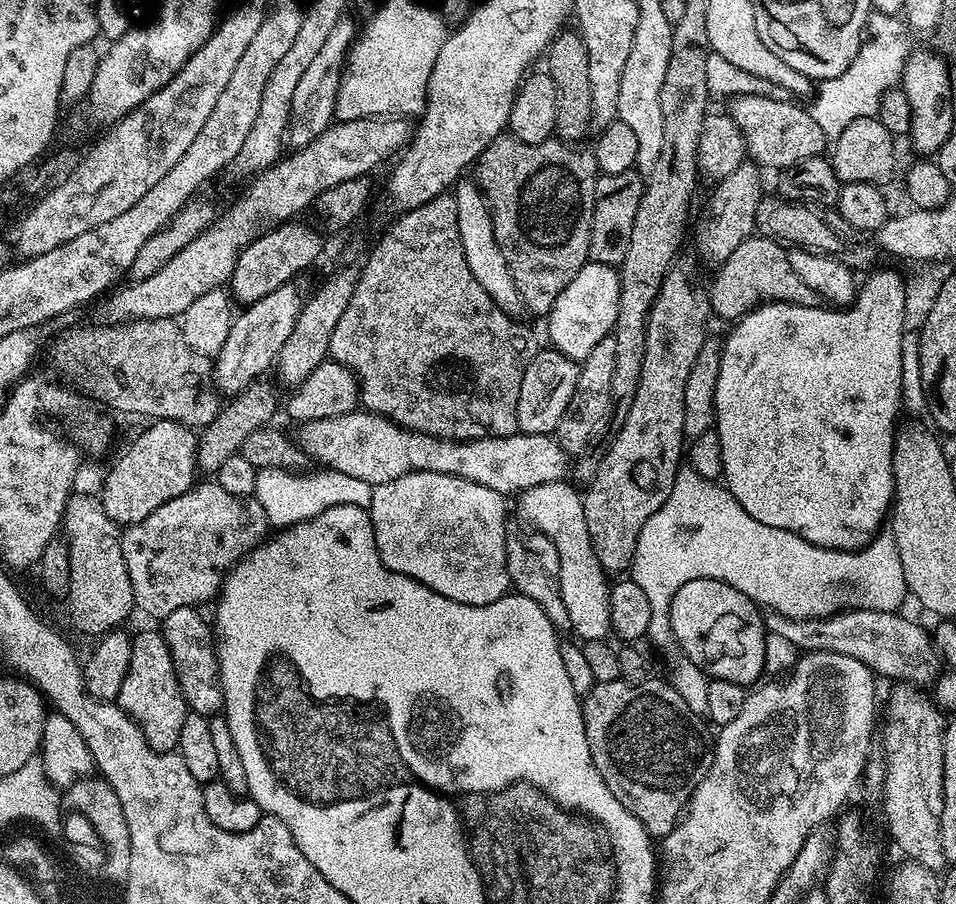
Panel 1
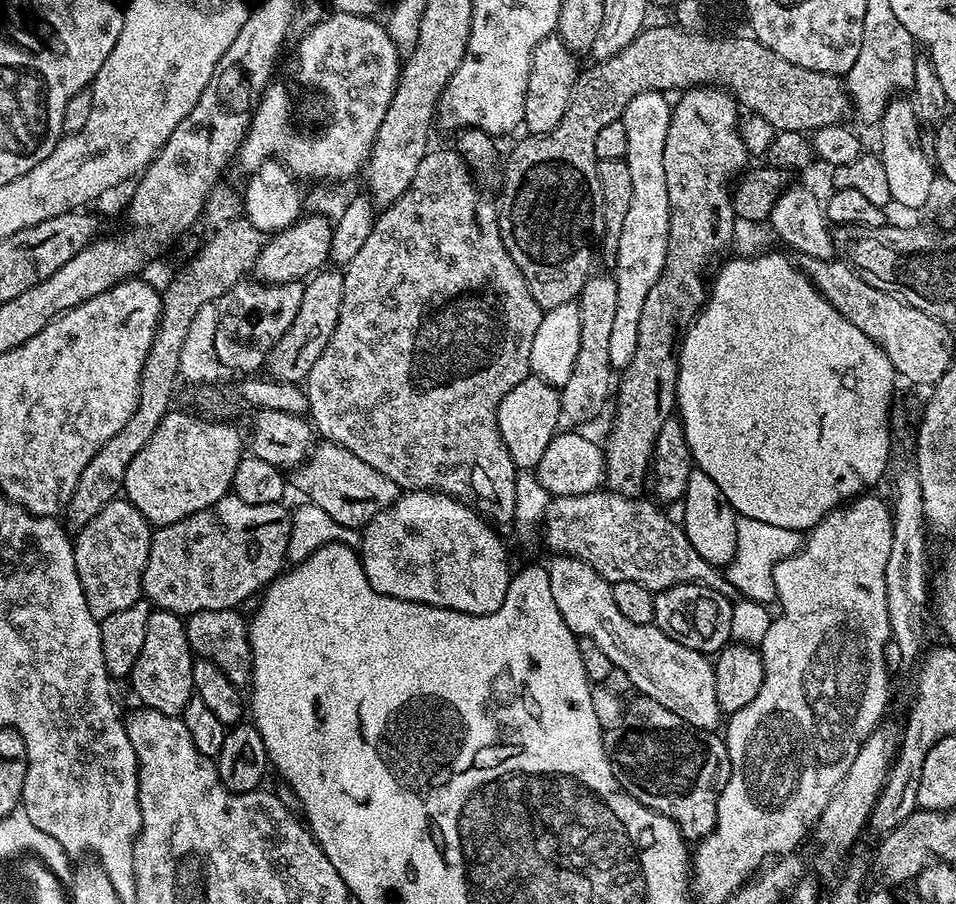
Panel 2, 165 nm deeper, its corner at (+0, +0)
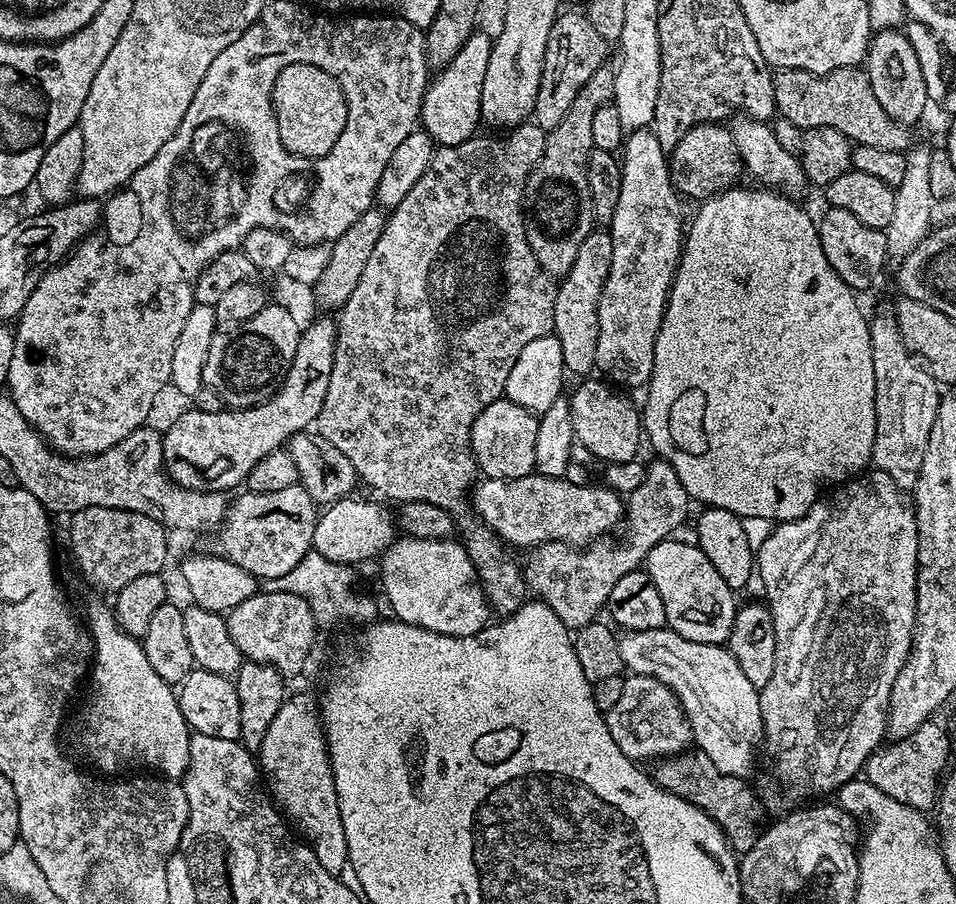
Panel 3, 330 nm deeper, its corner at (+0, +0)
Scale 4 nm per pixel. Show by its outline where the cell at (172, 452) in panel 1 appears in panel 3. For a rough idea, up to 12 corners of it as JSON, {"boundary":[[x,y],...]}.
{"boundary":[[331,315],[301,331],[270,399],[163,433],[164,471],[199,492],[239,489],[315,425],[334,370]]}

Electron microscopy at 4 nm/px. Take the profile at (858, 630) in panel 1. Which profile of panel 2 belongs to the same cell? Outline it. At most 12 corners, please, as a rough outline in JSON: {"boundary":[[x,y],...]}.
{"boundary":[[552,496],[542,540],[611,585],[740,591],[648,498]]}

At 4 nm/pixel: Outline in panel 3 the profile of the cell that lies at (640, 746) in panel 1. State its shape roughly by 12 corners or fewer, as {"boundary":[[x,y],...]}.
{"boundary":[[704,752],[651,765],[658,786],[718,822],[733,852],[764,833],[764,804]]}

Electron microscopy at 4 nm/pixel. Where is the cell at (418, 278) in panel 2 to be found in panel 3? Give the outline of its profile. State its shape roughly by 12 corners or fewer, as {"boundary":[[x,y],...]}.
{"boundary":[[545,129],[437,147],[339,309],[315,427],[455,517],[472,427],[553,331],[524,203]]}

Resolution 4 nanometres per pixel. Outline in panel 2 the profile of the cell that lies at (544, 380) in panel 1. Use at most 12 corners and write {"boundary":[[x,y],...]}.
{"boundary":[[535,374],[498,406],[517,469],[537,467],[561,427],[559,391]]}

